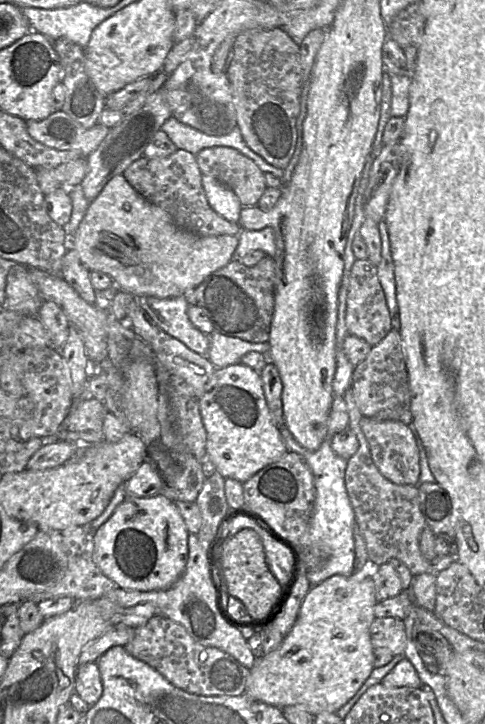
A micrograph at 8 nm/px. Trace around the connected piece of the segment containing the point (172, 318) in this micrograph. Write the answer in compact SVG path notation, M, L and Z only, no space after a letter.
M152 296L136 298L140 307L162 331L182 342L190 350L207 356L209 336L190 322L187 315L189 304L184 296L165 299Z

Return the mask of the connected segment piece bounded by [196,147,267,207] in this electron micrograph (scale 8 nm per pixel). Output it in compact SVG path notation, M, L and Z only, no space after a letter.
M204 148L196 154L196 161L202 174L229 187L243 207L256 206L267 188L264 173L236 149Z

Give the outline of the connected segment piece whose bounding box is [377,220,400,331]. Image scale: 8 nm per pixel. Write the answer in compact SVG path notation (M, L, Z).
M385 221L378 223L381 239L381 260L378 267L378 278L385 294L387 306L391 316L391 326L400 331L399 307L396 298L395 267L390 247L389 234Z

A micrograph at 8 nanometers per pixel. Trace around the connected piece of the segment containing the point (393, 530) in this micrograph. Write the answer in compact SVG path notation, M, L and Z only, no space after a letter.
M351 386L344 393L349 414L349 428L355 433L359 448L348 460L345 472L346 490L351 501L356 523L363 535L368 553L369 567L379 567L391 558L403 562L413 576L422 573L438 574L455 561L452 555L436 556L427 560L419 548L421 532L426 527L425 518L420 510L419 490L415 485L398 485L386 479L373 462L368 441L362 431L362 413L358 409Z

